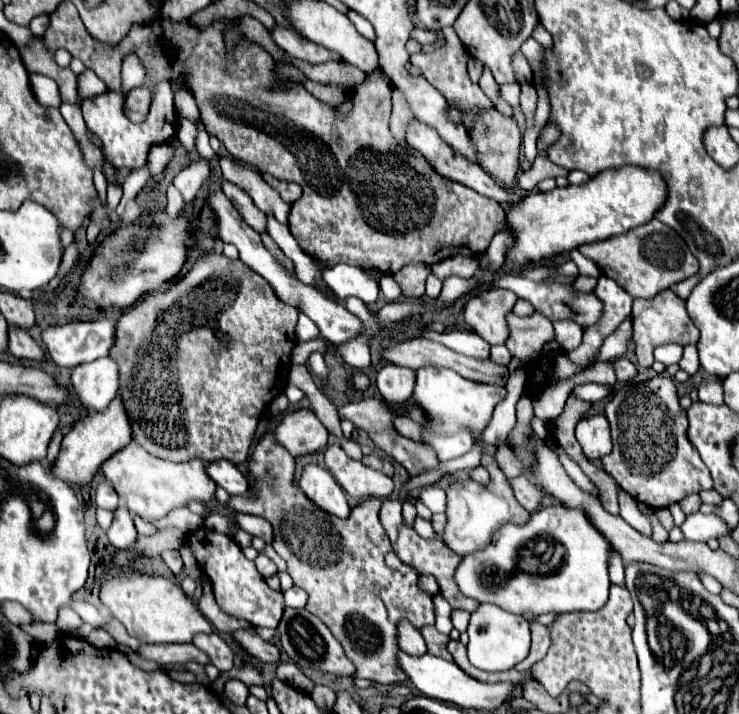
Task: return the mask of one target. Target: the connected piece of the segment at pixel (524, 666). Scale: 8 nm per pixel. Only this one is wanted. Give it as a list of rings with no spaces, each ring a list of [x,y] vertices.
[[[537,628],[536,632],[538,635],[532,636],[529,655],[515,666],[515,669],[520,672],[529,670],[537,661],[544,658],[551,645],[551,637],[547,628]]]

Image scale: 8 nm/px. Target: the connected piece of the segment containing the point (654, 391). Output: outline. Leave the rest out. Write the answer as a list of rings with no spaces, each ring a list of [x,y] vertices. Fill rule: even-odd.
[[[669,377],[623,385],[605,405],[605,417],[611,425],[613,451],[601,459],[603,469],[633,499],[661,509],[679,503],[687,495],[711,489],[711,475],[697,447],[687,437],[687,415],[677,401],[677,391]]]

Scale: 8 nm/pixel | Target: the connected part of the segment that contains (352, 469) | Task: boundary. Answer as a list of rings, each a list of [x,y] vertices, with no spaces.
[[[331,445],[325,449],[325,467],[345,489],[345,493],[355,499],[387,499],[393,493],[391,477],[365,467],[361,461],[349,459],[339,445]]]

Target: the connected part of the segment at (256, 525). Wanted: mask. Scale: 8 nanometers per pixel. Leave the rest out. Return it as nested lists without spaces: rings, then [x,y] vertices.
[[[235,513],[235,523],[245,529],[247,533],[255,535],[255,537],[261,537],[265,543],[271,543],[273,541],[273,529],[271,529],[271,523],[257,517],[257,515],[247,515],[247,513]]]

